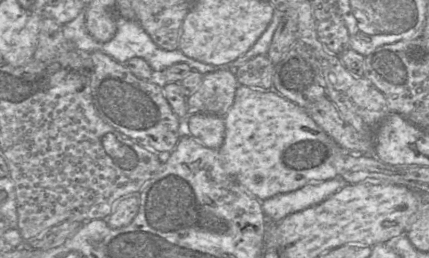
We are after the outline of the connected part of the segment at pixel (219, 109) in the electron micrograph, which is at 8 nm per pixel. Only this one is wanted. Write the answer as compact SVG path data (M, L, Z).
M218 70L203 75L198 88L187 98L188 114L224 116L234 102L239 86L235 72Z

